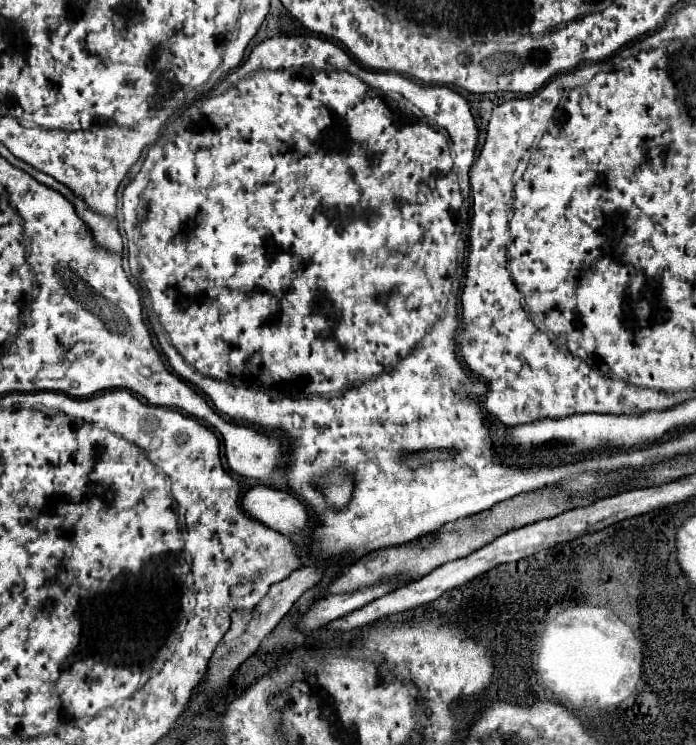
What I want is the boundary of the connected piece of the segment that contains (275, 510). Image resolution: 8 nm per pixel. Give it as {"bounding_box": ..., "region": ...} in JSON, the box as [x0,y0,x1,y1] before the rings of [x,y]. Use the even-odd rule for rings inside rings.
{"bounding_box":[242,487,310,537],"region":[[[254,487],[244,495],[242,505],[260,523],[288,537],[298,531],[306,531],[310,525],[310,513],[306,505],[288,491]]]}

